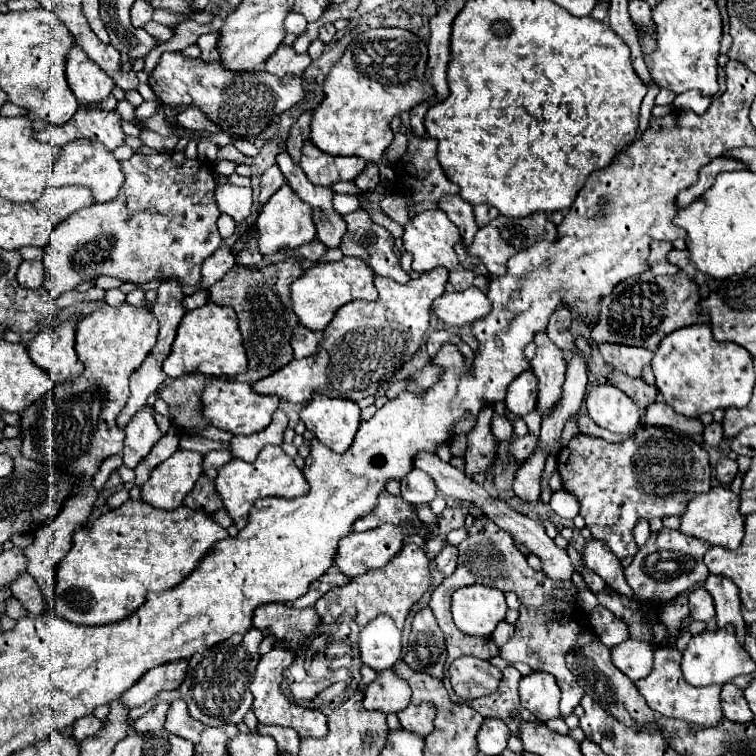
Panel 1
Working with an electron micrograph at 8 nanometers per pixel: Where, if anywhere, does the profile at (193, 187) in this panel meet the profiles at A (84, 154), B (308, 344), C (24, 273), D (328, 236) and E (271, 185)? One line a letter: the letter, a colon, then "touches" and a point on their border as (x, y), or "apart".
A: touches (119, 188)
B: apart
C: touches (44, 272)
D: apart
E: apart

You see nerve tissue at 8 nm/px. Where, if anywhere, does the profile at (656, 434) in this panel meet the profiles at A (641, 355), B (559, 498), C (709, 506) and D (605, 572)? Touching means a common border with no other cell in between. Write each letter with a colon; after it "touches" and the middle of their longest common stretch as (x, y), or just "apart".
A: apart
B: touches (574, 496)
C: touches (695, 495)
D: touches (608, 546)

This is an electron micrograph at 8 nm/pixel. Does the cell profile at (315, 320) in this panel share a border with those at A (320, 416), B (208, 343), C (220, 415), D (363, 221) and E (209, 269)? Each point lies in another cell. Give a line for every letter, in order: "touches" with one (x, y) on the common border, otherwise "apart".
A: apart
B: apart
C: apart
D: touches (363, 261)
E: apart

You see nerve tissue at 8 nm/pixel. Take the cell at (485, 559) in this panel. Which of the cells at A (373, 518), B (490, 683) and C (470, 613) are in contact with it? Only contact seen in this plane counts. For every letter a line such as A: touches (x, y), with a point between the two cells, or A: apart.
A: apart
B: touches (464, 655)
C: touches (452, 615)

